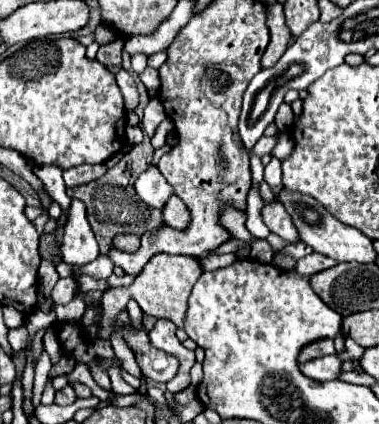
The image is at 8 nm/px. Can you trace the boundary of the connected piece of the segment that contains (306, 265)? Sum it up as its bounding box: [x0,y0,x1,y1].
[296,253,338,275]

